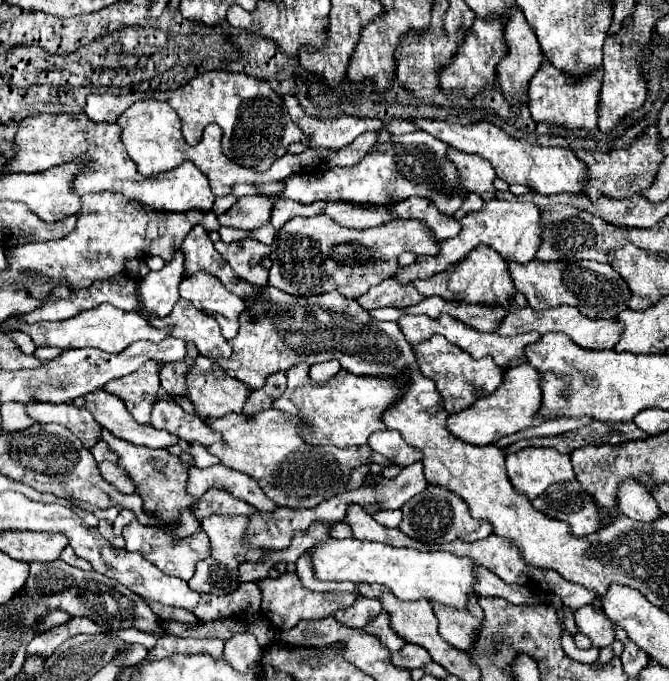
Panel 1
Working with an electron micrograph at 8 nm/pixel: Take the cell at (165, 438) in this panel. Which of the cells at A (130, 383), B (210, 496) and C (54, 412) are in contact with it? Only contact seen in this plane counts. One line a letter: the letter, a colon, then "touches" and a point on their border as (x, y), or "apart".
A: touches (126, 407)
B: apart
C: touches (89, 414)

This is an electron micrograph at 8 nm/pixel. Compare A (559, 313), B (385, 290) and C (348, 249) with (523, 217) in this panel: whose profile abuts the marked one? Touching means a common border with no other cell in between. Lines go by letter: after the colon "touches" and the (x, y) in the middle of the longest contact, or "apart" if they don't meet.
A: apart
B: touches (402, 282)
C: touches (432, 254)

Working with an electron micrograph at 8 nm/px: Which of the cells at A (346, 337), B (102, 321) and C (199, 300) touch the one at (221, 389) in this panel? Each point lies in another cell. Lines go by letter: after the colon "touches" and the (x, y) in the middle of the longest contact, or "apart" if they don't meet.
A: touches (236, 378)
B: apart
C: apart

